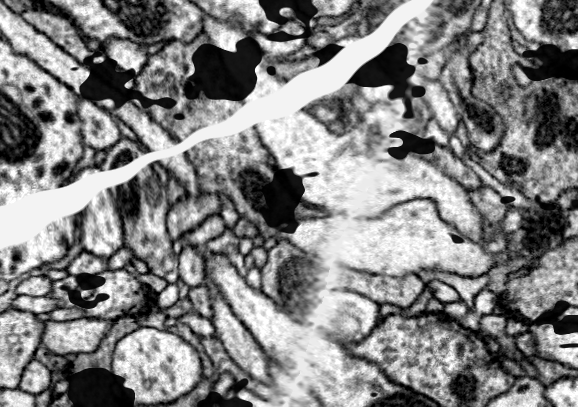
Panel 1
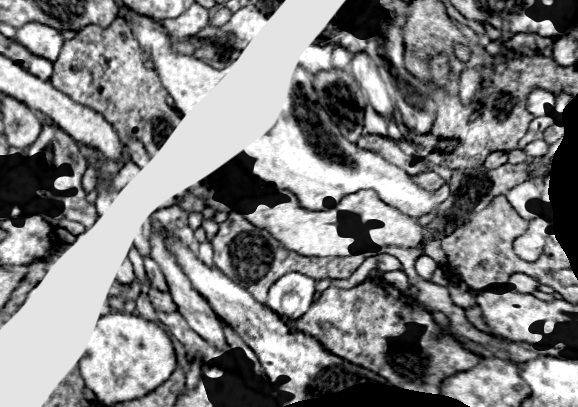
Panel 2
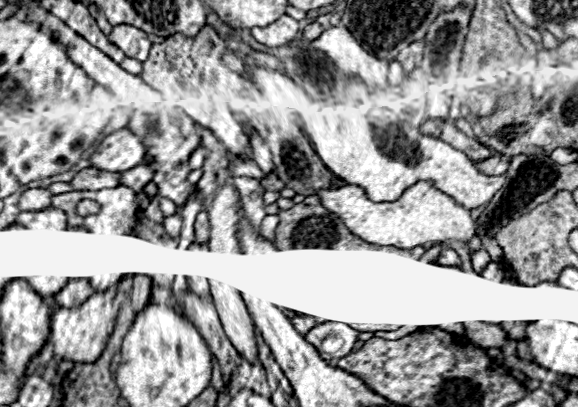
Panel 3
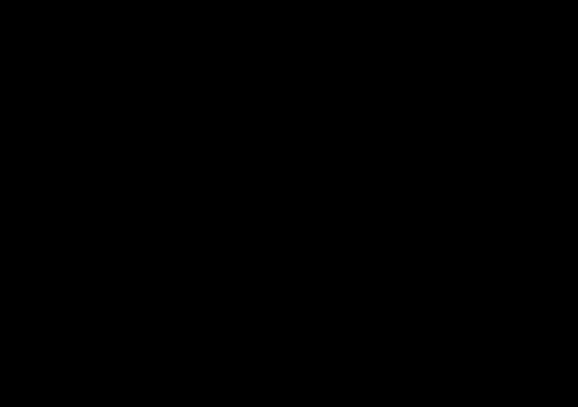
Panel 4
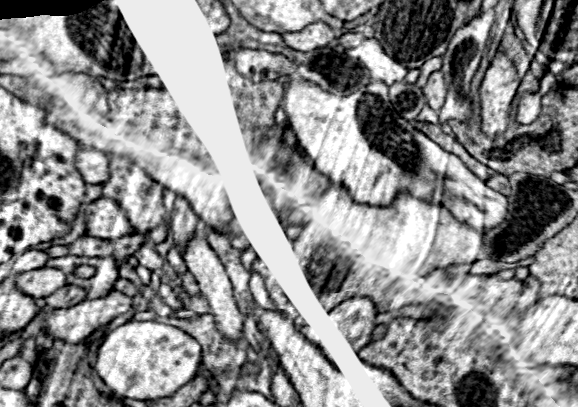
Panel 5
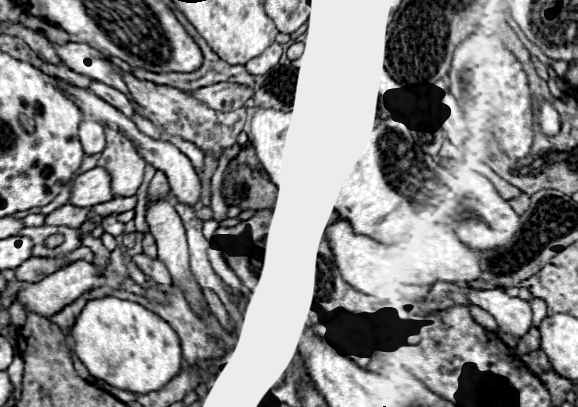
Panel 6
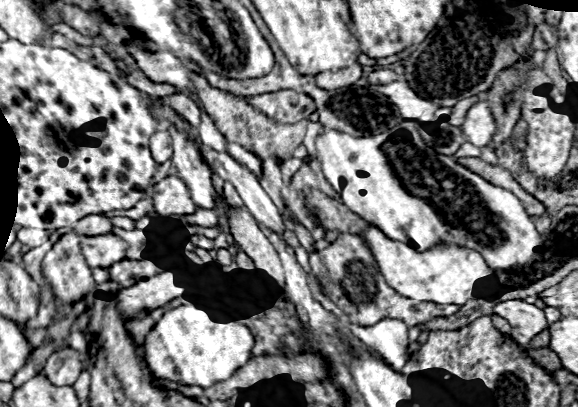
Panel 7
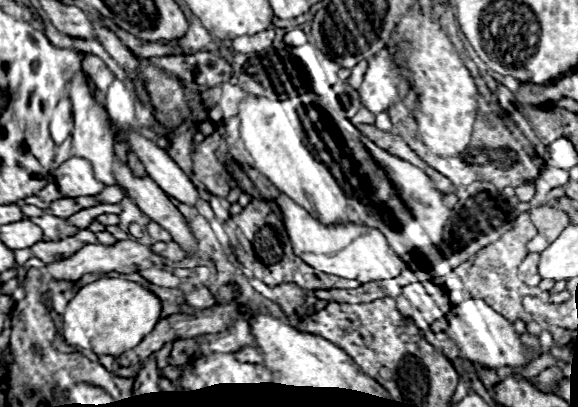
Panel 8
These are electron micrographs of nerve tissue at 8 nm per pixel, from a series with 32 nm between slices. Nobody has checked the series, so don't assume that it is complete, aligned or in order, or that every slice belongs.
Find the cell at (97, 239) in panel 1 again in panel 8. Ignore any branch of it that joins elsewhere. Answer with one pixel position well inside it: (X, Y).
(76, 181)

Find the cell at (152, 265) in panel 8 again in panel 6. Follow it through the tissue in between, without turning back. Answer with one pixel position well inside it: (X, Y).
(45, 298)

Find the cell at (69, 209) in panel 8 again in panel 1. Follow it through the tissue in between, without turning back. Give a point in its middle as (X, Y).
(87, 265)

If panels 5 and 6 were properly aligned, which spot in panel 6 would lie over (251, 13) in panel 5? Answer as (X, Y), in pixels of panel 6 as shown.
(222, 48)

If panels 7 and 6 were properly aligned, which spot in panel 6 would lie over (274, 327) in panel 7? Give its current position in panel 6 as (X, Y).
(191, 320)

